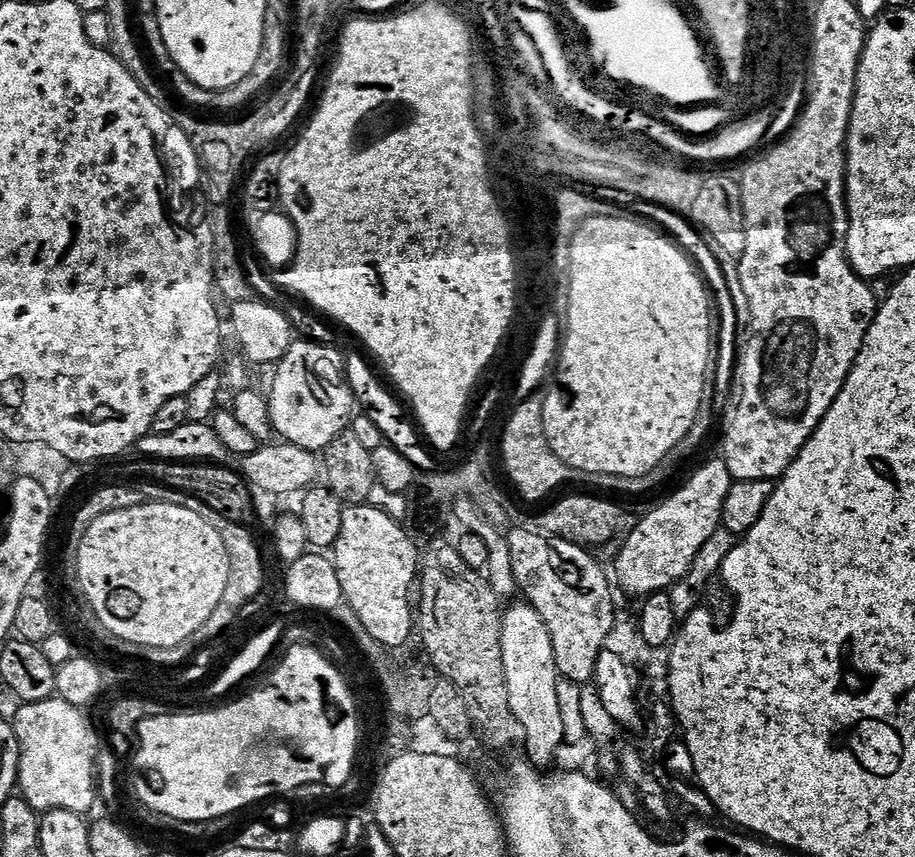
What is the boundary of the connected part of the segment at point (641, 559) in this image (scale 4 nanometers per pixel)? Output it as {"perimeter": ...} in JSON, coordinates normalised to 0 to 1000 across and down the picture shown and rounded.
{"perimeter":[[[788,533],[767,543],[748,566],[696,608],[689,628],[674,643],[671,659],[685,697],[725,692],[753,667],[765,639],[788,616],[793,579],[802,564]]]}

